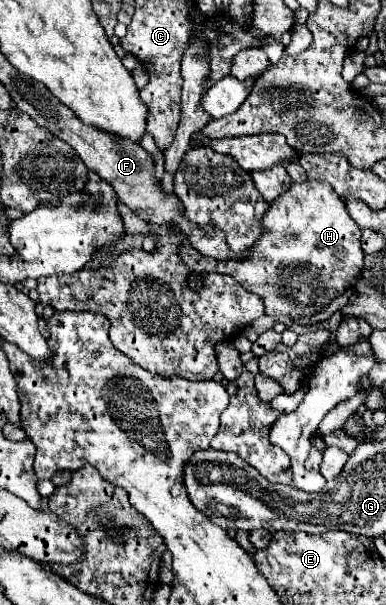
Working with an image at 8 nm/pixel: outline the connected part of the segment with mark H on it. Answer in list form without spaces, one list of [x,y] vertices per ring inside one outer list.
[[[319,181],[293,183],[287,193],[271,203],[263,217],[265,233],[253,245],[249,257],[223,261],[203,257],[193,249],[181,247],[181,259],[195,275],[217,271],[237,279],[247,291],[257,293],[265,303],[265,315],[307,319],[327,309],[327,305],[345,293],[363,271],[363,249],[359,245],[361,229],[349,217],[345,203],[333,193],[331,185]]]

